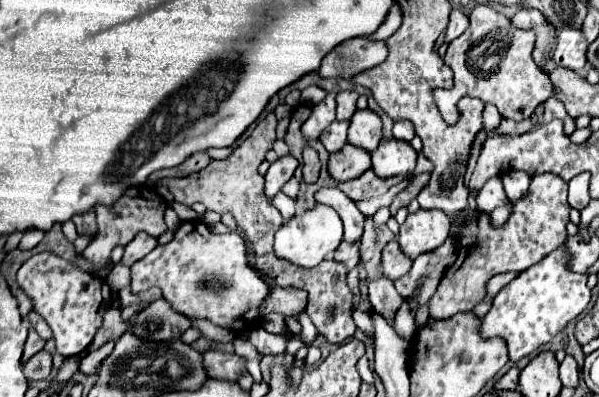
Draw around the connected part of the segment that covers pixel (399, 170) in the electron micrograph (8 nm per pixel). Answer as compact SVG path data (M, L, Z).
M381 140L377 150L371 152L373 158L373 172L379 178L391 178L391 176L407 176L415 168L417 152L411 148L409 142L403 140Z

